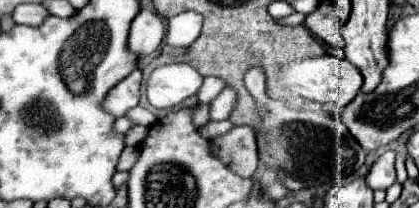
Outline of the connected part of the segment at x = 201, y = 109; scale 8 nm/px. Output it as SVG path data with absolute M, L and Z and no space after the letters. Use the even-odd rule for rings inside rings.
M198 105L192 109L192 123L198 129L208 123L208 105Z

